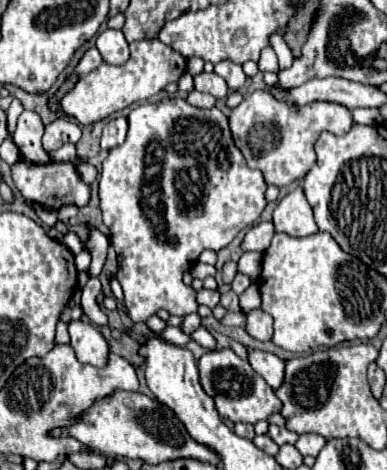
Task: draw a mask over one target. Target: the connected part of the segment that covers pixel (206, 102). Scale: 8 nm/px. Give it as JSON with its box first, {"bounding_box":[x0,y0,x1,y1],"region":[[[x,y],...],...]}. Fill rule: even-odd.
{"bounding_box":[187,92,215,108],"region":[[[189,92],[187,96],[187,102],[191,106],[197,106],[197,108],[213,108],[215,106],[215,98],[211,98],[211,94],[203,94],[203,92]]]}

